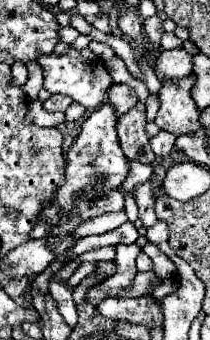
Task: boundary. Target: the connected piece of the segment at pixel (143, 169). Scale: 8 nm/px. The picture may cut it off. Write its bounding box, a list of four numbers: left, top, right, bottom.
[123,160,153,194]

